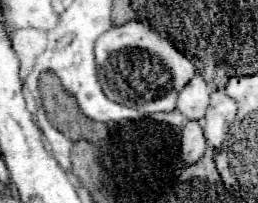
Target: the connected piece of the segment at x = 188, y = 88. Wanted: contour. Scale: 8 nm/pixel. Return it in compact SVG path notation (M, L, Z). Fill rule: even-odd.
M196 74L182 90L178 96L178 110L188 118L188 120L200 120L208 108L210 100L210 88L202 80L200 74Z

